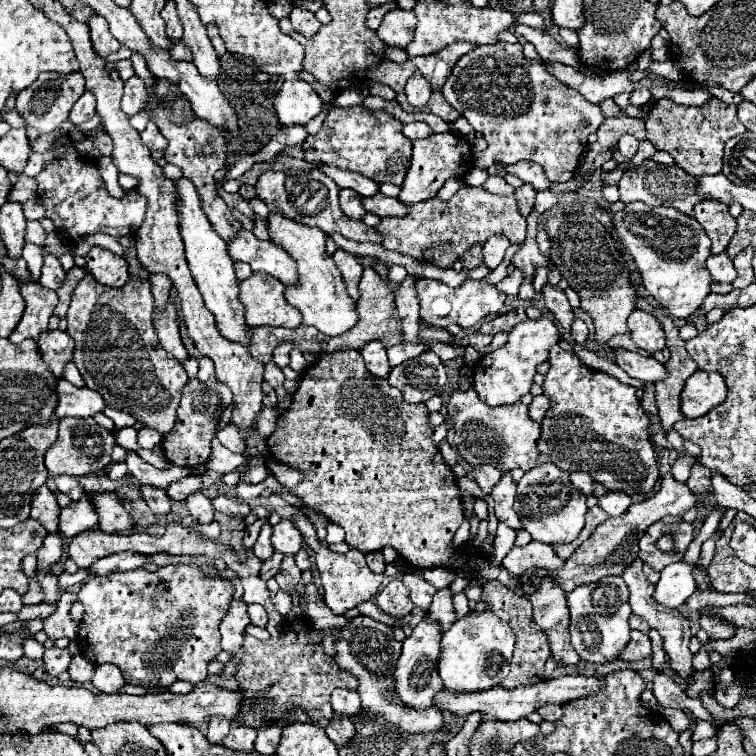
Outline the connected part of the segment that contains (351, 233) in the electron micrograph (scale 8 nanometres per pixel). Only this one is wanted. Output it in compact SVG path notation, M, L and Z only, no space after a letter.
M313 169L313 171L265 171L259 177L259 183L255 185L255 193L259 199L263 199L267 205L273 205L281 209L283 215L309 225L309 227L319 227L327 235L331 233L341 233L343 237L351 241L371 241L371 243L381 243L383 235L375 227L365 225L363 221L353 221L343 215L339 207L339 185L327 177L325 173Z

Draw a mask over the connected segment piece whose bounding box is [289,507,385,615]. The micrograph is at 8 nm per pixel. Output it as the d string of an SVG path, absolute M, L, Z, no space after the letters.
M293 507L293 515L291 515L289 519L295 523L295 527L301 531L309 548L317 555L315 565L317 565L317 569L319 569L319 573L321 573L321 585L323 585L323 591L325 591L325 593L323 593L323 599L325 599L325 605L327 605L335 615L343 615L347 609L357 607L361 601L373 599L373 595L381 589L385 575L383 575L383 573L373 573L373 571L367 567L365 555L363 555L361 551L353 549L353 551L345 553L345 555L339 555L339 553L333 553L333 551L327 549L327 547L321 547L313 523L309 521L309 517L307 517L305 513L297 511L295 507Z

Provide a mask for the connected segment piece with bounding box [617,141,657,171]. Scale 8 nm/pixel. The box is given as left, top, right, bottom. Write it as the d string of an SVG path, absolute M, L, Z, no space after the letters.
M643 141L643 143L639 143L637 153L635 153L635 157L631 159L631 163L621 163L621 165L617 165L617 169L627 171L629 167L641 165L645 159L651 159L651 157L653 157L653 153L657 153L655 145L653 145L653 143L649 143L649 141Z

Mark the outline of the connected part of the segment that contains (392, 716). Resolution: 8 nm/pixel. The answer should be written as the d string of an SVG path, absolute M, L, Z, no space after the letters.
M357 615L341 627L341 637L335 639L331 633L325 633L321 643L325 655L333 659L343 671L349 671L357 677L359 687L357 693L361 697L361 707L371 711L373 715L385 719L401 727L407 733L437 733L443 729L443 715L437 707L429 707L427 711L415 711L413 707L403 707L395 695L391 695L391 675L395 671L395 663L401 655L401 643L393 637L393 629L381 621L375 621L367 615Z

